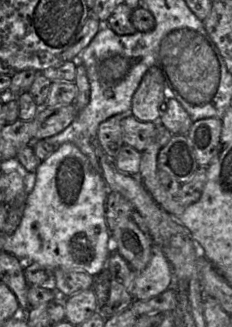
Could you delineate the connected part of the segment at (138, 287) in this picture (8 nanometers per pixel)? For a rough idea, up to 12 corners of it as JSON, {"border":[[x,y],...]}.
{"border":[[159,246],[134,271],[133,297],[148,300],[170,288],[170,264]]}

